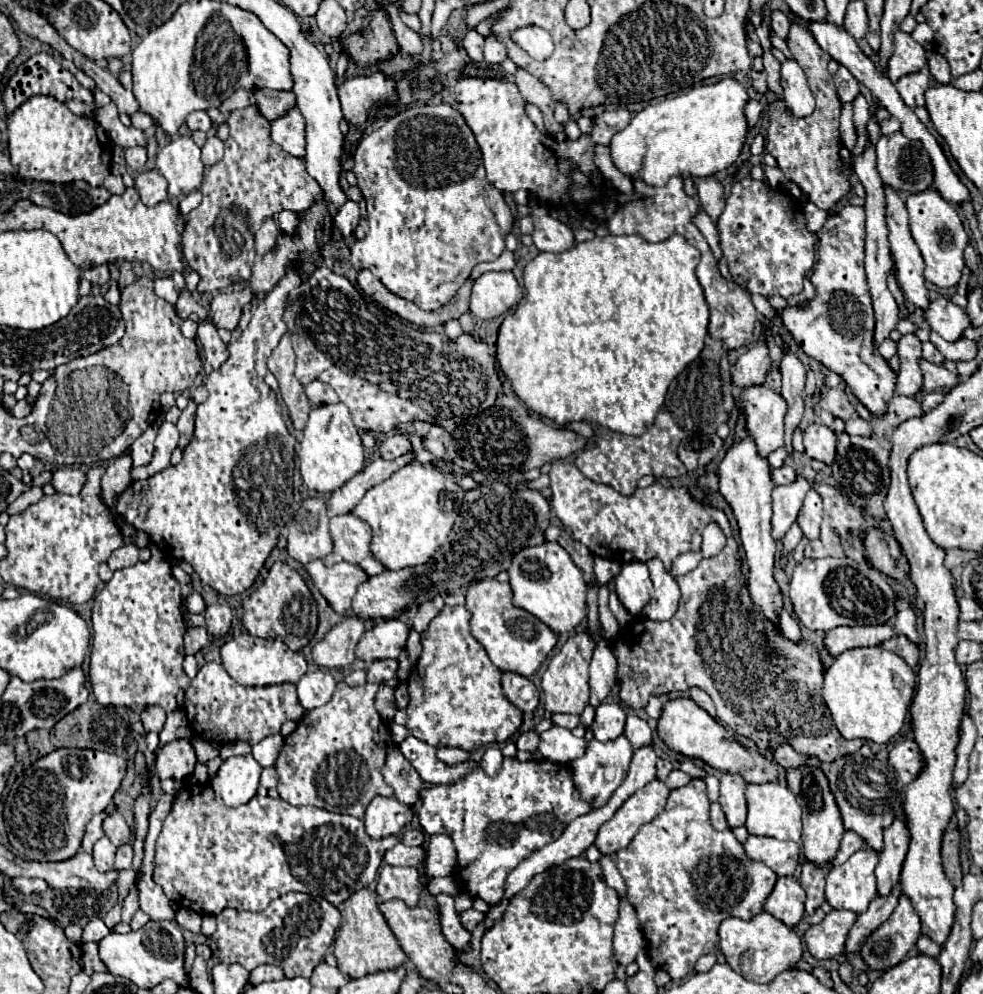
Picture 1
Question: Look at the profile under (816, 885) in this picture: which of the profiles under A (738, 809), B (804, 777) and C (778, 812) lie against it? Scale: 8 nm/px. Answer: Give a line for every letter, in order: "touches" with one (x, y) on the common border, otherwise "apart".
A: apart
B: touches (815, 863)
C: apart

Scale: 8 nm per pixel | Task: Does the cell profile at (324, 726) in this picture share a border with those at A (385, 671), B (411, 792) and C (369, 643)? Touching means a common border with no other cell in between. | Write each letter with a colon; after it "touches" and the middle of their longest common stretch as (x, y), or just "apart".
A: touches (373, 682)
B: touches (383, 775)
C: apart

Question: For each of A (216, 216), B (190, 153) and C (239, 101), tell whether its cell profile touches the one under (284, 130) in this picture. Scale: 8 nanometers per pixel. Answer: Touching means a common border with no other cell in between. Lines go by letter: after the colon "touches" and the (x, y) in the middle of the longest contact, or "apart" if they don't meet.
A: touches (280, 145)
B: apart
C: apart

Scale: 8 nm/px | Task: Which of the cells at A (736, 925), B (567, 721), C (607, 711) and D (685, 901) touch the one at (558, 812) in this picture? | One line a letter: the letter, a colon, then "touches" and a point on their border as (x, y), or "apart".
A: apart
B: apart
C: apart
D: apart

